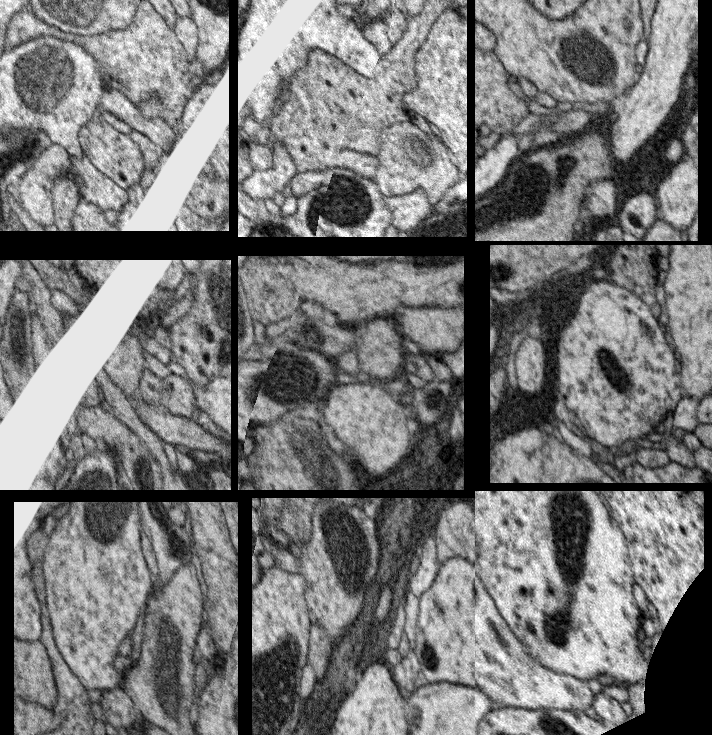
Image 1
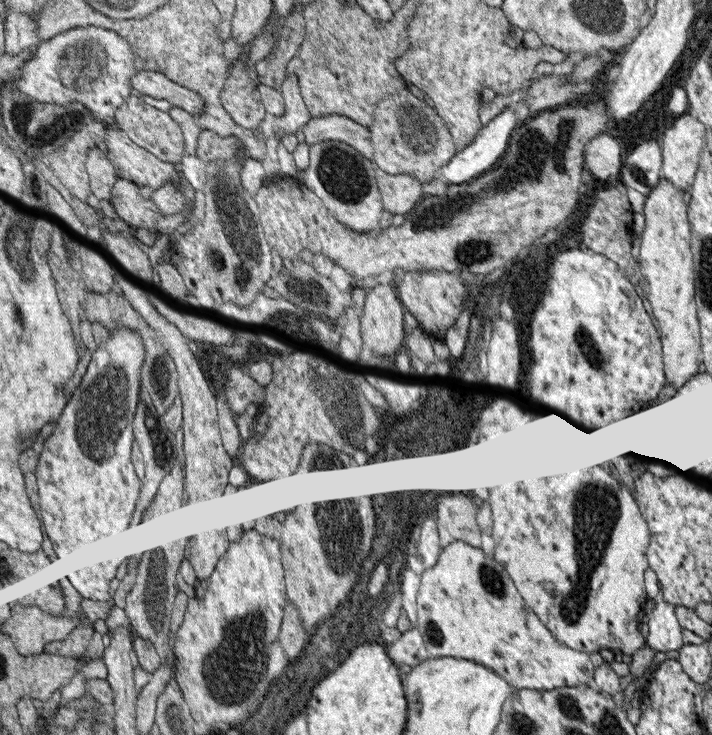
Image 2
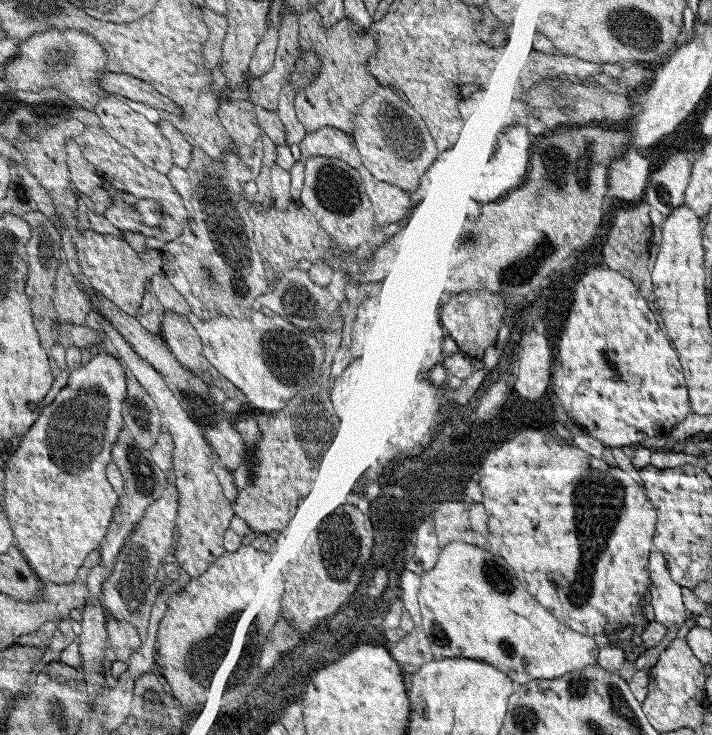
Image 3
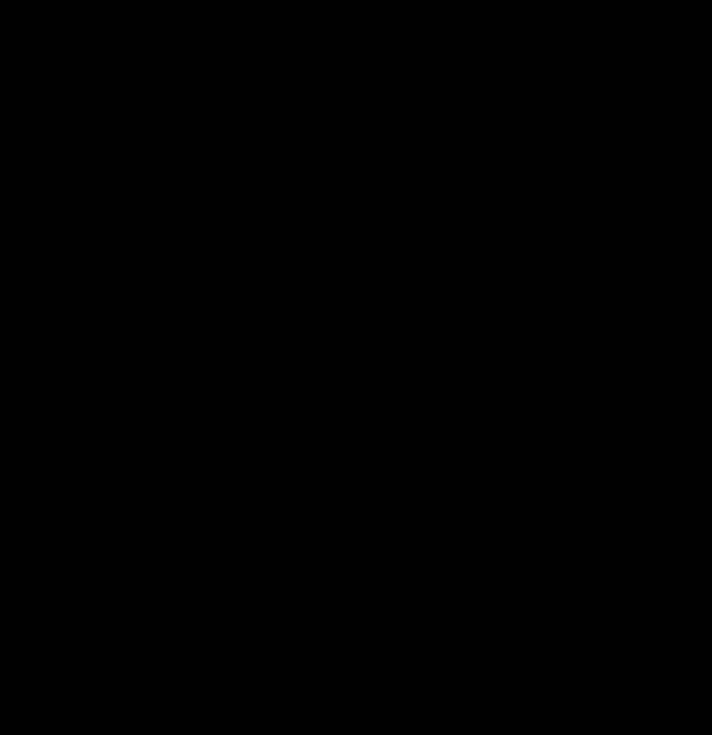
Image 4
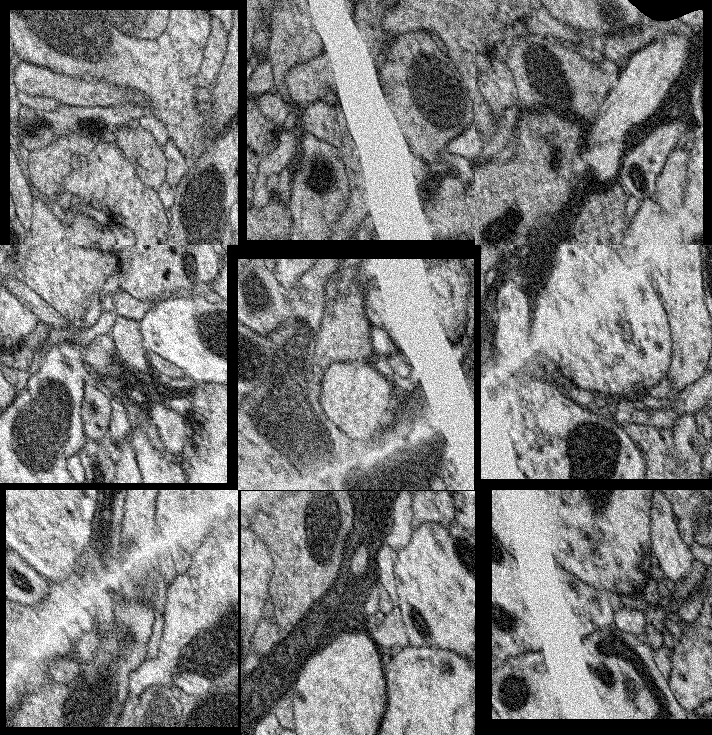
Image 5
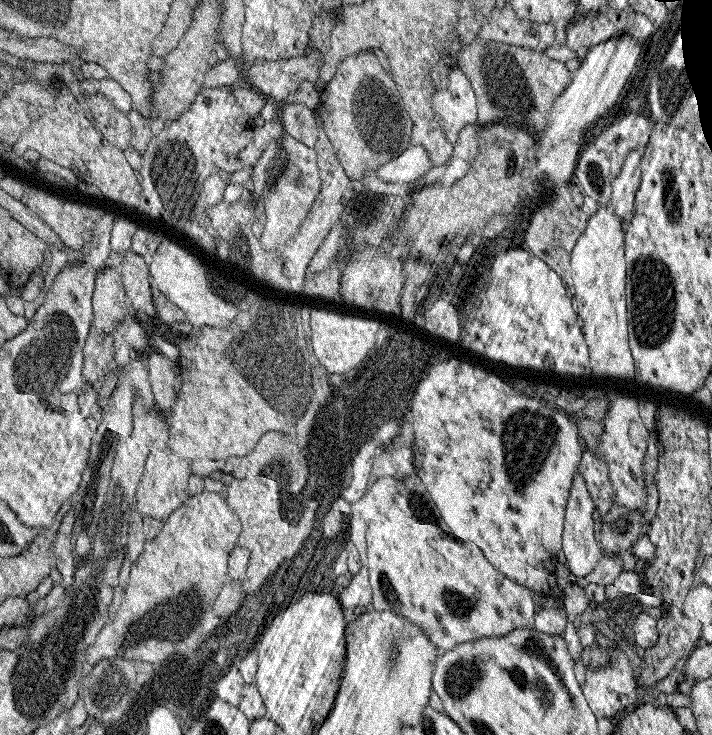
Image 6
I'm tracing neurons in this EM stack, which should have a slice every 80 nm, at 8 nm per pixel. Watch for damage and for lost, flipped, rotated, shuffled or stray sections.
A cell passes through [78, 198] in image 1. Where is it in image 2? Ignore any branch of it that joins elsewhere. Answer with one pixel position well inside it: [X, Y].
[103, 172]

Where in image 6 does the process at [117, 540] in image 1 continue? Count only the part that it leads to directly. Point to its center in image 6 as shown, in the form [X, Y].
[36, 452]

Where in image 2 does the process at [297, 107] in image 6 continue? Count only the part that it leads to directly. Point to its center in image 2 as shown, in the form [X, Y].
[343, 129]

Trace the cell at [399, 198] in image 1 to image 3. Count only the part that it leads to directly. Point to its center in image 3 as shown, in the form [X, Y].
[390, 202]

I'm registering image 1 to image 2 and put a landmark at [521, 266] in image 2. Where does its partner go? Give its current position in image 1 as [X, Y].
[544, 287]

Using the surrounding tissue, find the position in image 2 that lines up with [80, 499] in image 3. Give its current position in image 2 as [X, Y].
[102, 489]

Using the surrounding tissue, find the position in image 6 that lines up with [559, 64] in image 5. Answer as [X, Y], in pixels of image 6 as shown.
[523, 71]

